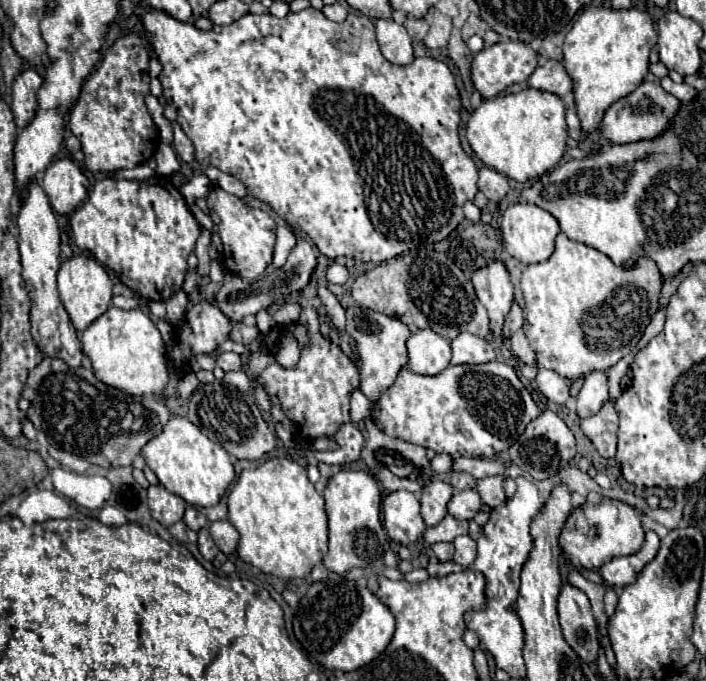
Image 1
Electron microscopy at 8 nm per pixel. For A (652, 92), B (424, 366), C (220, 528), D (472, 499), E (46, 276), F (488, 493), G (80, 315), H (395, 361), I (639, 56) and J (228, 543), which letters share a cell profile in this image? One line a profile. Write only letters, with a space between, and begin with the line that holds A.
A
B
C J
D
E
F
G
H
I

